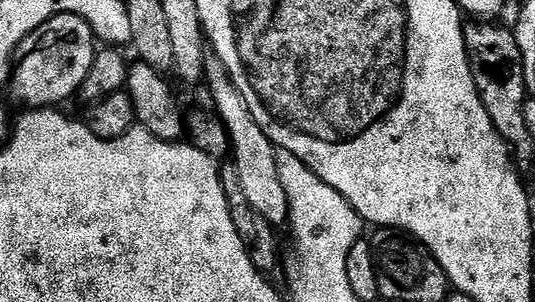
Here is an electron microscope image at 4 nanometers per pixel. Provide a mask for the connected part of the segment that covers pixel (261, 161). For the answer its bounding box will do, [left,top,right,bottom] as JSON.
[205,59,290,225]

